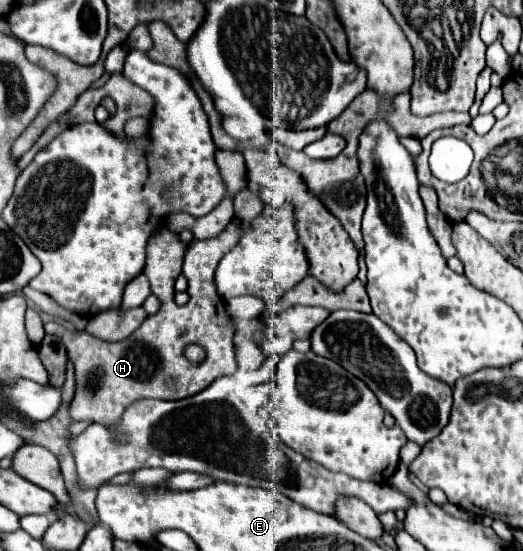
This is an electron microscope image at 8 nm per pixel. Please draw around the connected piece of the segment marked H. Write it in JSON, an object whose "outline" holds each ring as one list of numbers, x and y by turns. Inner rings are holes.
{"outline":[[233,220,231,226,227,226,227,232,223,232,219,238,213,238,209,242,197,242,193,240,189,246,189,252,185,254,183,262,183,242,177,232,169,230,167,226,161,226,155,230,155,234,147,242,147,264,145,264,145,276,149,278,155,296,161,302,161,308,155,316,149,316,139,328,137,334,133,332,131,338,121,340,121,342,105,342,95,336,89,336,87,332,67,332,61,330,59,338,63,340,69,360,75,366,75,396,69,404,69,416,73,422,87,420,103,426,119,426,119,418,123,416,123,410,133,404,135,400,141,398,159,398,159,400,183,400,189,396,195,396,197,392,205,390,215,378,233,374,237,370,237,364,233,360,233,324,231,318,227,316,225,302,223,298,217,296,215,290,215,266,219,264,221,256,235,246,235,240,239,240,239,220],[185,272,185,278,189,280,189,302,185,306,177,306,173,300,173,282,175,278],[187,344,199,344,205,348,207,358,201,364,191,364,185,356,183,350]]}

